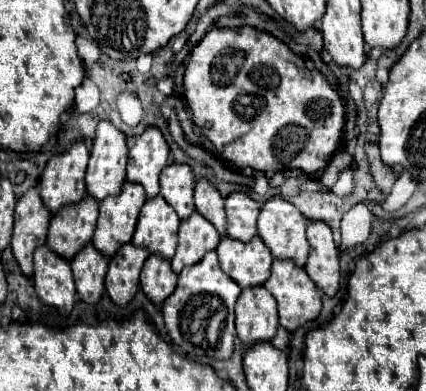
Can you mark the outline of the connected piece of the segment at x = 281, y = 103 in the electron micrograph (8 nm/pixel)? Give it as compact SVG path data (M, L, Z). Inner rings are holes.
M249 25L235 29L213 27L205 33L185 67L185 99L193 123L199 125L203 135L215 145L219 157L237 167L251 167L263 173L301 169L307 175L313 175L327 167L343 139L345 105L339 91L283 41Z

